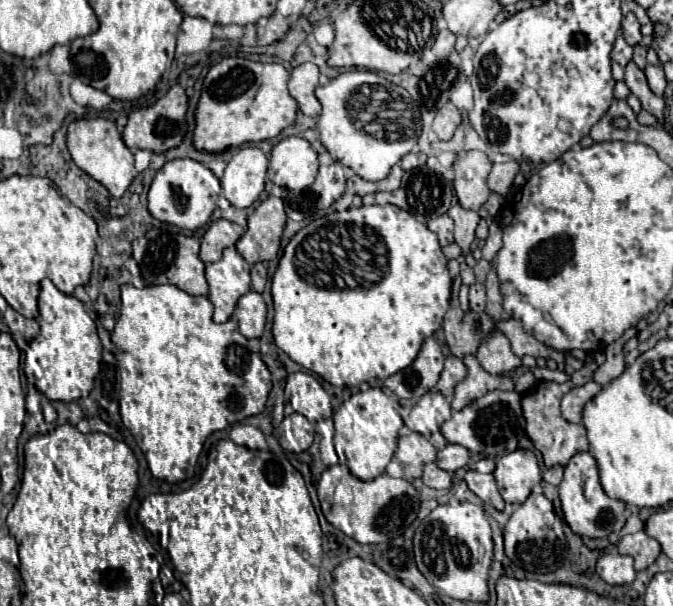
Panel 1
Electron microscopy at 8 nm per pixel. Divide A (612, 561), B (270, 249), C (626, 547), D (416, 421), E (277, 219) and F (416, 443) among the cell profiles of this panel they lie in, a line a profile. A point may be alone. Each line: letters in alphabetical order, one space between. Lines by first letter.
A
B E
C
D
F

